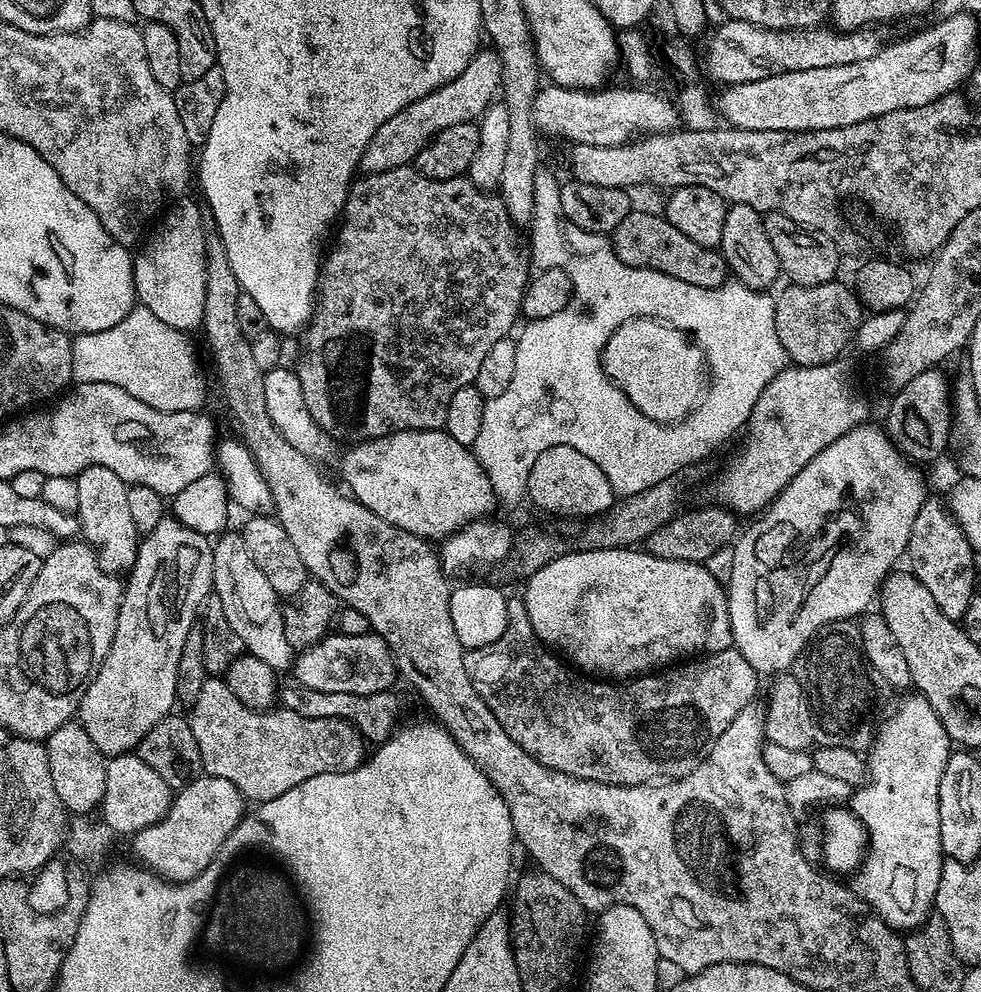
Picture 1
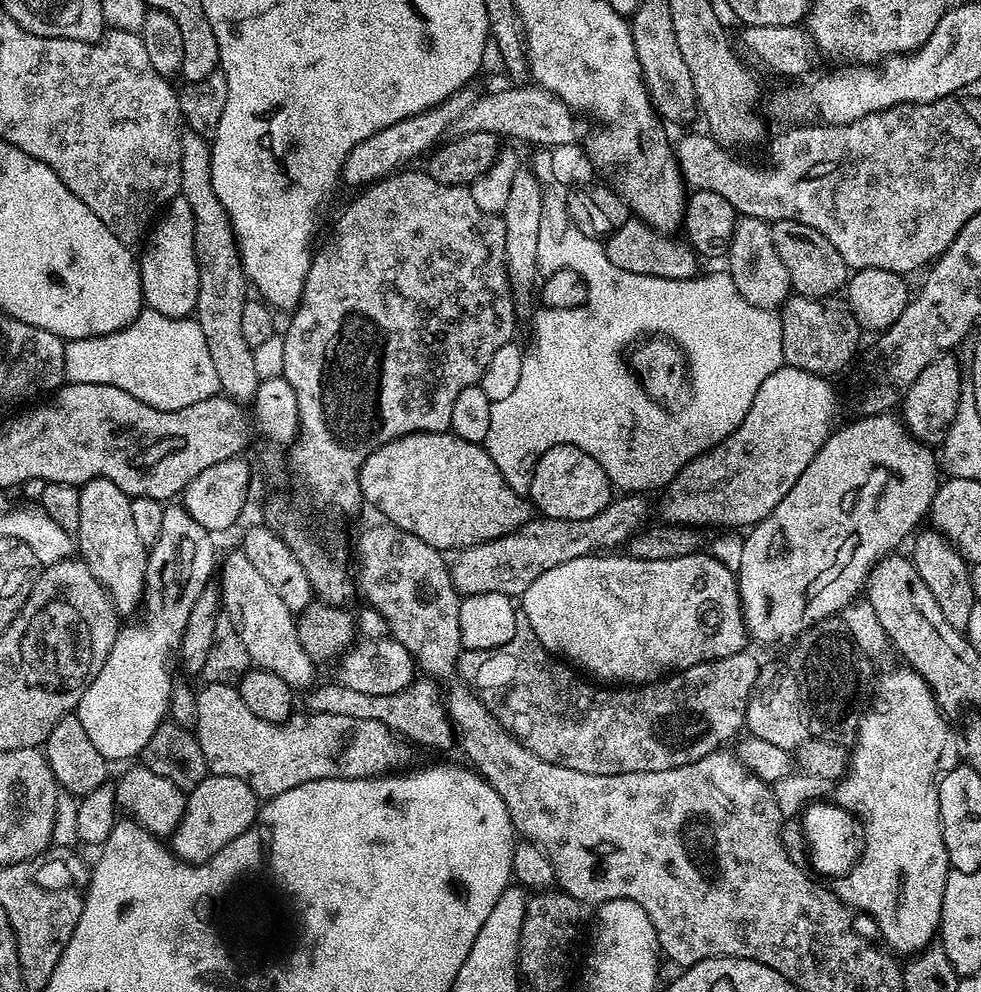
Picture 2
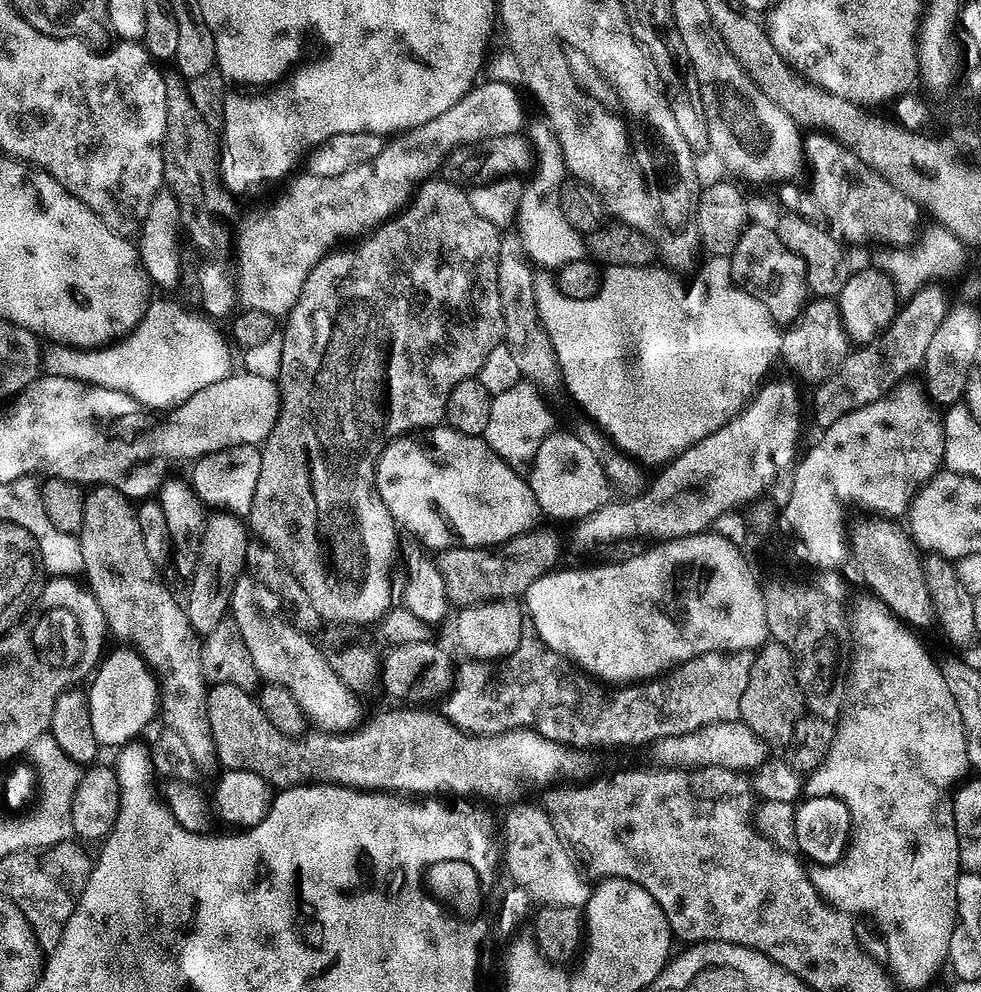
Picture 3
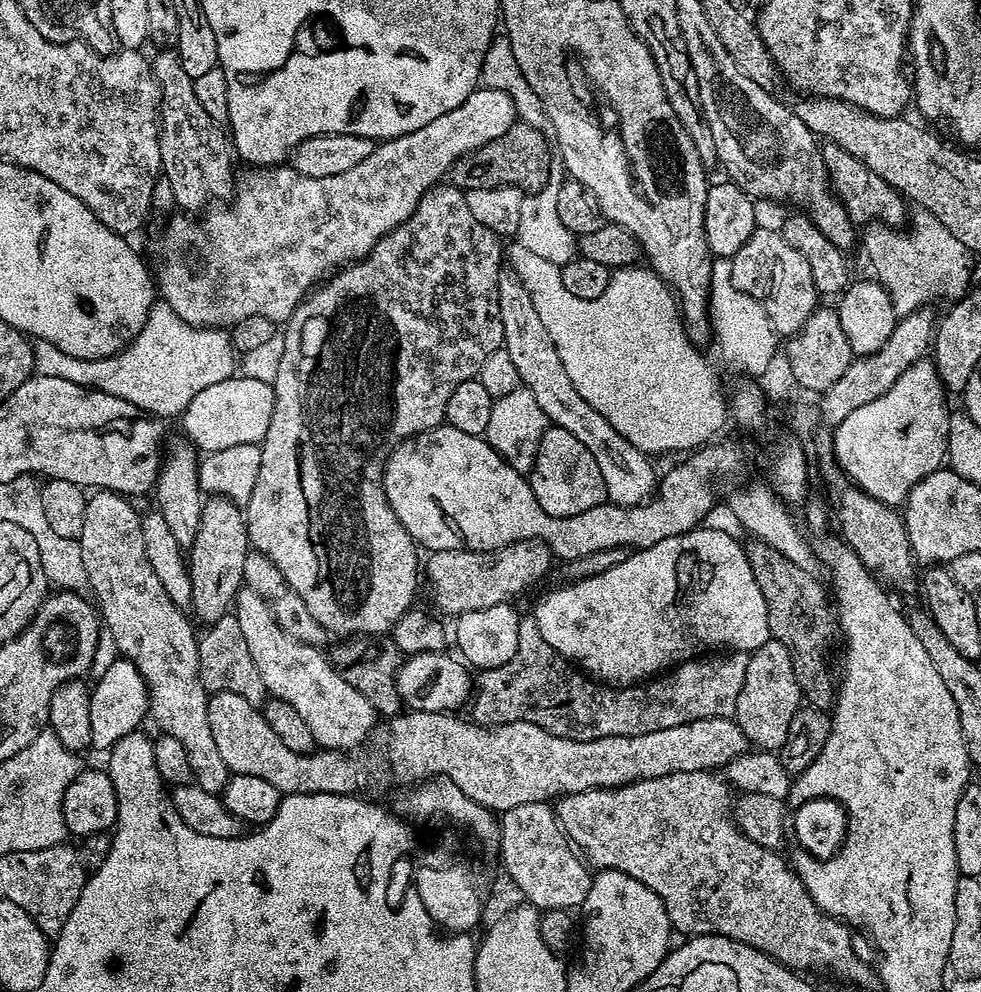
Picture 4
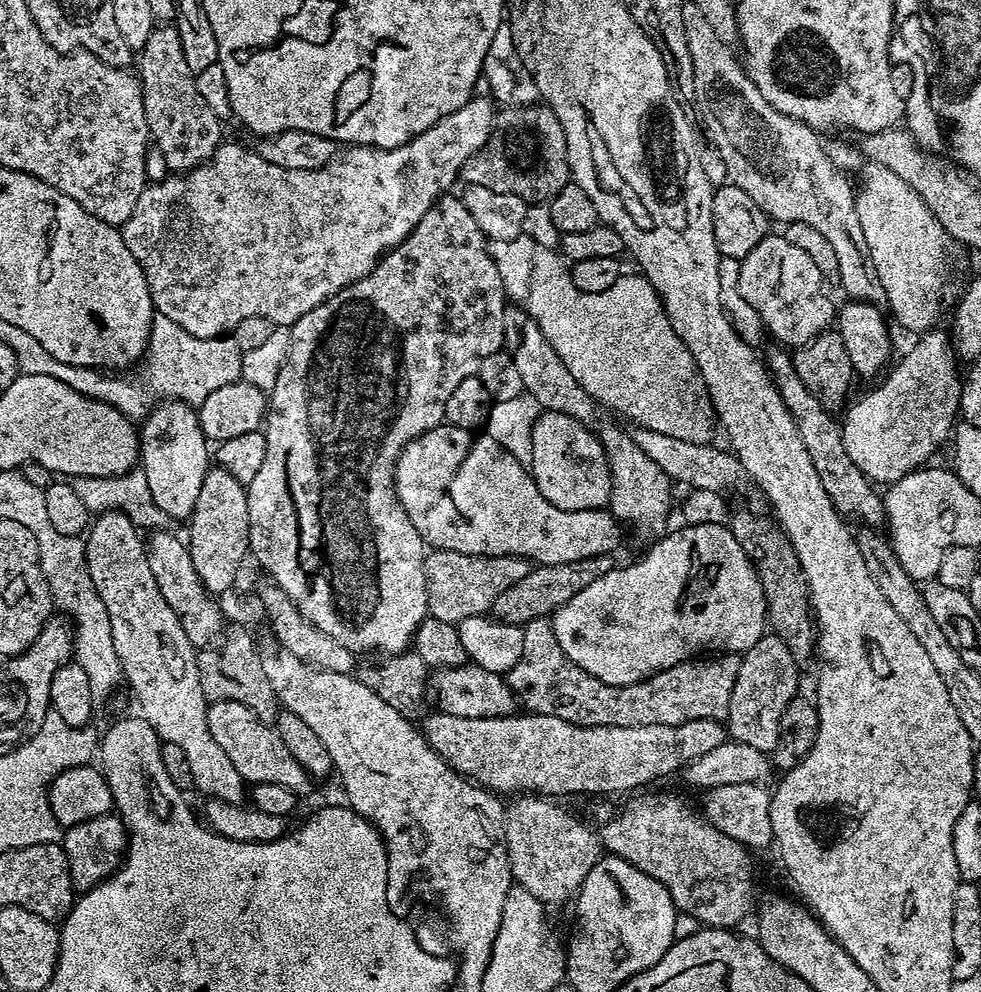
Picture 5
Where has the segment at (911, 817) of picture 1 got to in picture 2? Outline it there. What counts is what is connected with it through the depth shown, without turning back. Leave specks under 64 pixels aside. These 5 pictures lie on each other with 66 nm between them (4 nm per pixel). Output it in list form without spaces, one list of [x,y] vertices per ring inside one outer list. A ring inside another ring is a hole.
[[[907,666],[899,667],[892,668],[889,672],[881,674],[880,681],[876,684],[876,693],[872,696],[872,705],[865,710],[864,717],[861,718],[860,725],[856,728],[856,745],[850,748],[850,759],[847,761],[846,771],[835,785],[835,788],[837,787],[836,797],[834,797],[835,803],[851,812],[862,825],[862,847],[859,849],[859,859],[856,864],[853,865],[849,872],[835,881],[834,891],[836,897],[848,905],[849,909],[855,910],[857,913],[859,913],[858,911],[869,912],[876,919],[876,924],[880,927],[881,934],[884,935],[885,941],[883,940],[883,943],[893,953],[908,952],[907,954],[915,954],[929,947],[937,939],[940,931],[942,894],[946,890],[946,878],[950,871],[950,865],[946,854],[946,842],[942,842],[940,807],[938,806],[938,790],[936,786],[943,773],[949,772],[957,764],[961,763],[962,744],[957,733],[956,736],[952,733],[952,728],[948,725],[949,717],[940,711],[940,705],[936,703],[936,696],[930,690],[928,683],[914,669]]]

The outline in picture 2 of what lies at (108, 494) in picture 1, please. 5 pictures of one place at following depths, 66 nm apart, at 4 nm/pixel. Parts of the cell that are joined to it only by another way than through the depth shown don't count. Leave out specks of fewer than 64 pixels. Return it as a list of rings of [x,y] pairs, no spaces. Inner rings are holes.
[[[106,478],[86,482],[79,491],[78,526],[74,531],[79,555],[90,574],[94,574],[94,578],[98,578],[101,586],[108,591],[112,607],[117,613],[132,612],[135,608],[137,611],[144,598],[144,575],[149,549],[142,538],[138,538],[134,527],[134,517],[130,511],[132,497],[118,490],[118,486]]]

